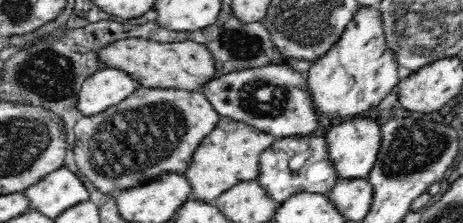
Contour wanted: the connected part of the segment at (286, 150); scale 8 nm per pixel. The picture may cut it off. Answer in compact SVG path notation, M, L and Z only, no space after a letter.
M326 134L322 136L290 136L277 138L268 151L260 157L257 182L266 193L280 204L288 201L292 195L299 193L327 194L334 190L341 179L335 163L332 162Z

